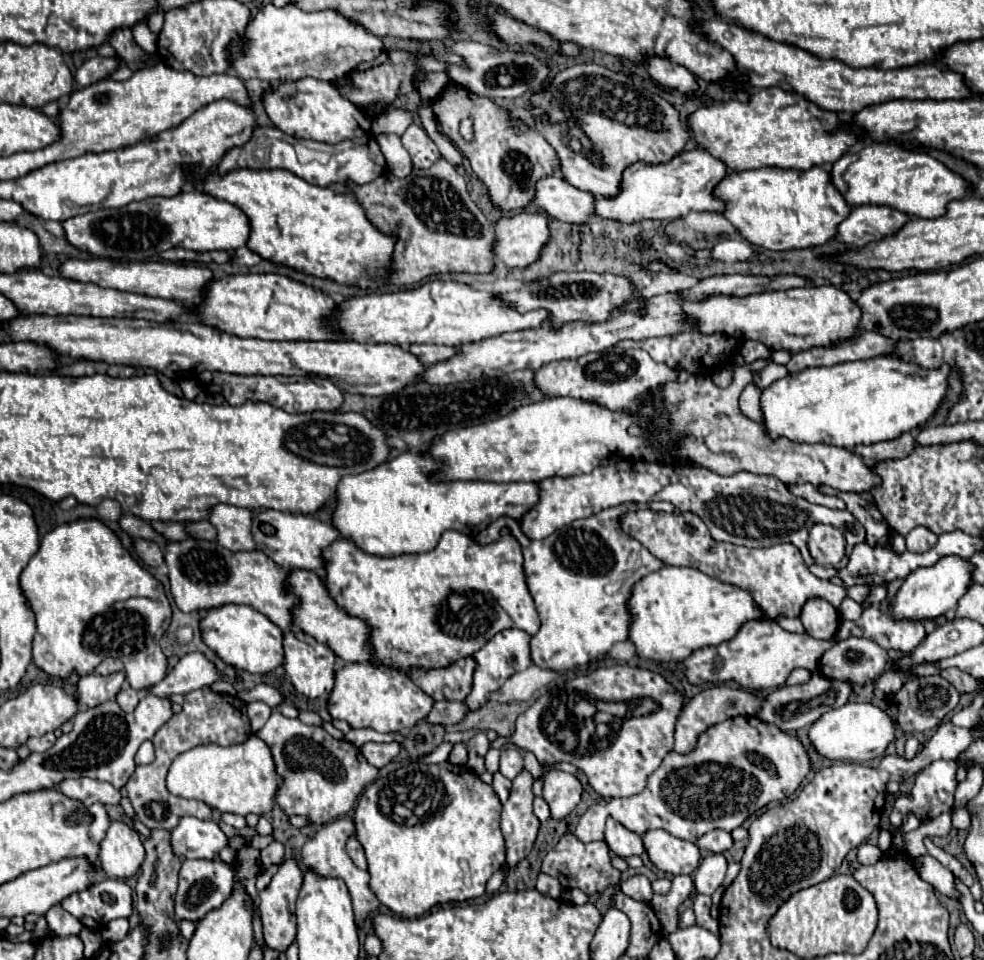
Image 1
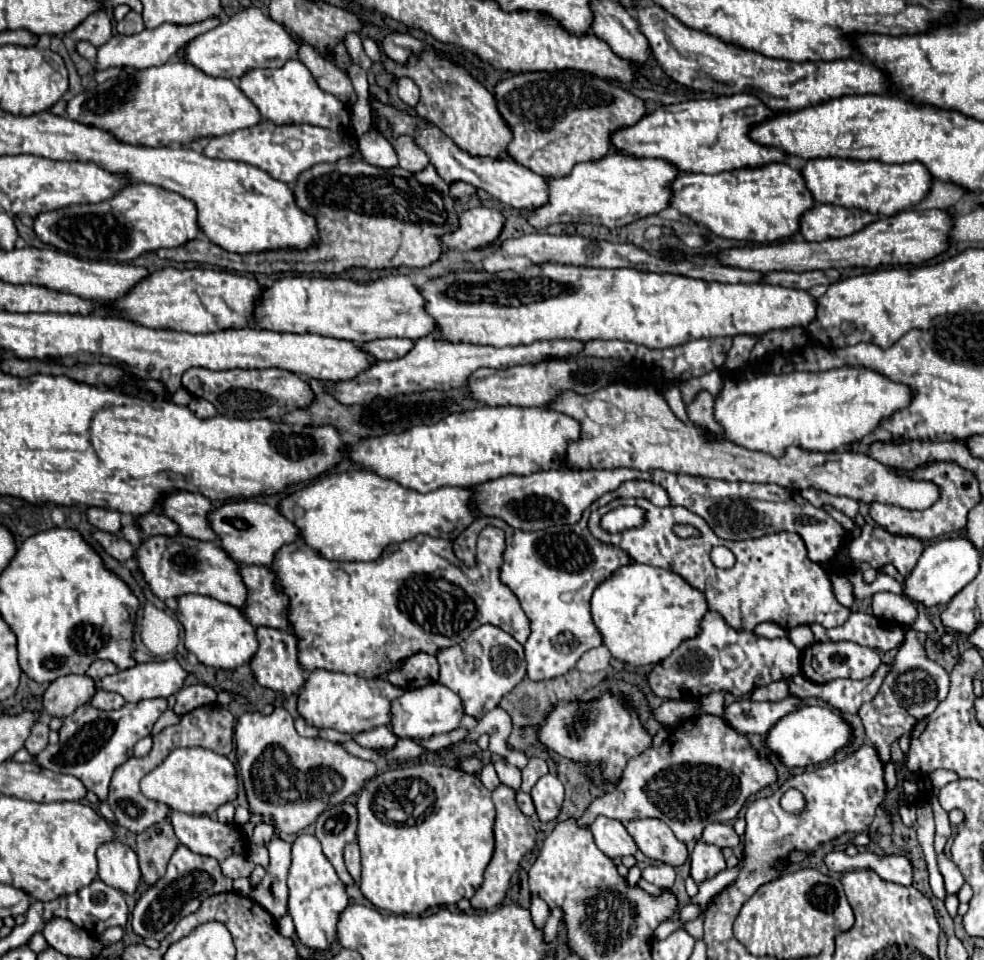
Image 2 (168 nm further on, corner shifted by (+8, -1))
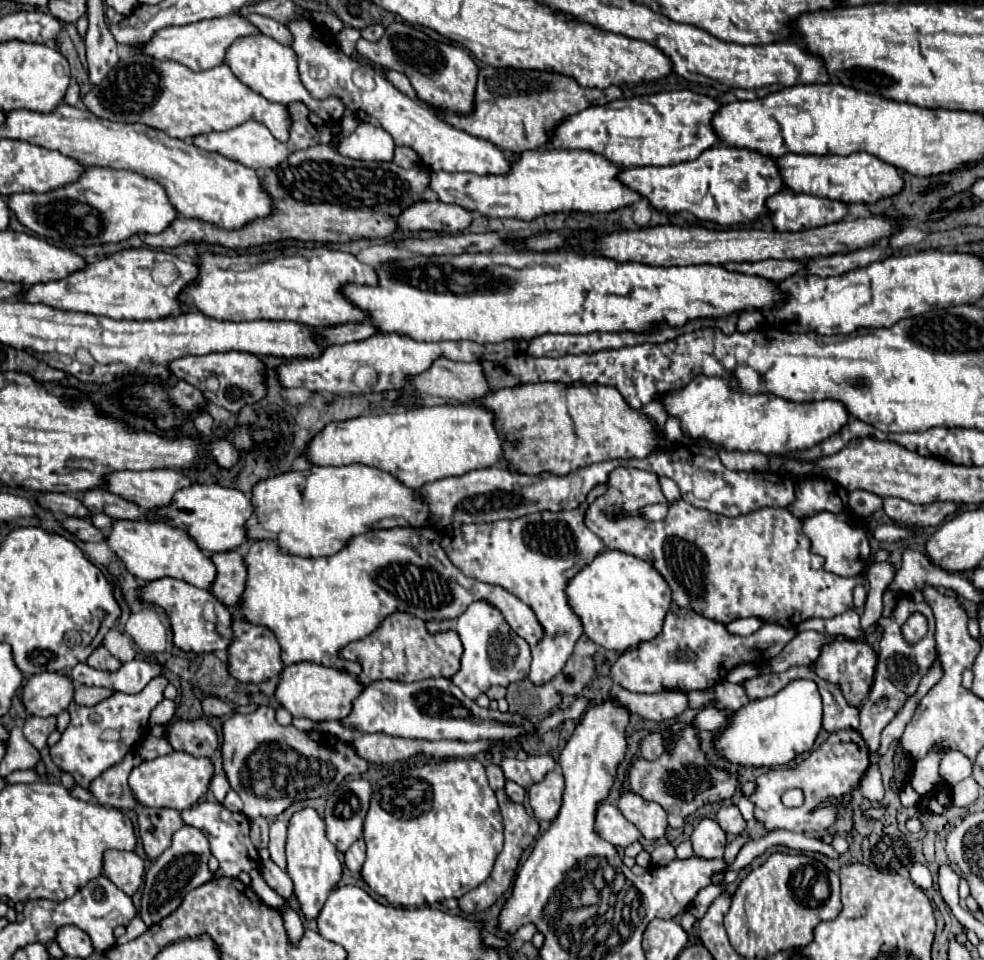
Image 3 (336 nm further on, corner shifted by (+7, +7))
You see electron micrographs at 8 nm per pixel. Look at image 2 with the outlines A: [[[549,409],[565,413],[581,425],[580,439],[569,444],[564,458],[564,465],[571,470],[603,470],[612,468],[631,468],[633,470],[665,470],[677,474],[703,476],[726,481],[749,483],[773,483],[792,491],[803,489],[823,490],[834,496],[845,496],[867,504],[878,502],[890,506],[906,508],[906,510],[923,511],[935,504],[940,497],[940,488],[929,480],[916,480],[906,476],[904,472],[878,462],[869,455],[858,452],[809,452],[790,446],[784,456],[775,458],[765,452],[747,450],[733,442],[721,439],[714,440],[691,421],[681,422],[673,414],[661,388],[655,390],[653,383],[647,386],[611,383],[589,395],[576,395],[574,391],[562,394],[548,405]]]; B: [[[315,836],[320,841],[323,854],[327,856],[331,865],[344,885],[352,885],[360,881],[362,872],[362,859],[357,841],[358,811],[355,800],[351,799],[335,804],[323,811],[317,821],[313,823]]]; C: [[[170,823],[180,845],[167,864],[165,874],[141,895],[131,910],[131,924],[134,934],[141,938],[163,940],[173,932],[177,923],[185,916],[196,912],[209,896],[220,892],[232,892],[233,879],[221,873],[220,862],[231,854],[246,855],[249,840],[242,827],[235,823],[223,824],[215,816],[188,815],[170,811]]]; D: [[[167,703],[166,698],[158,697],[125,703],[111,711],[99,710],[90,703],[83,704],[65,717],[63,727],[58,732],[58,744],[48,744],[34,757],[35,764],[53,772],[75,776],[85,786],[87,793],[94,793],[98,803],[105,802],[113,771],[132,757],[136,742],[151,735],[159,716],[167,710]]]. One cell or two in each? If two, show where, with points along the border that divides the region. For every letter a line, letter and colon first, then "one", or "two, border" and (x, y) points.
A: one
B: two, border (355, 843), (349, 843), (343, 849), (343, 863), (349, 875), (355, 881)
C: two, border (180, 844), (183, 843), (192, 851), (202, 855), (213, 857), (219, 863)
D: one

